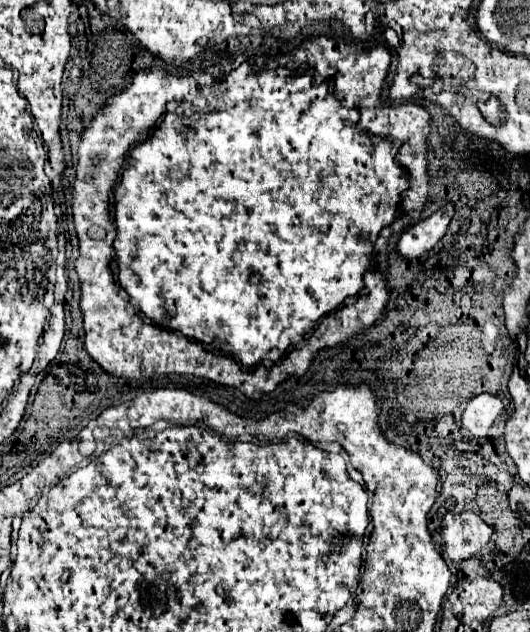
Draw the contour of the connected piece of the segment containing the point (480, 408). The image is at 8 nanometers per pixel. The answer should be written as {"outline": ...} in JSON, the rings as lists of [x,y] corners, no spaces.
{"outline":[[[482,393],[466,405],[462,413],[462,427],[468,429],[474,437],[486,437],[488,429],[492,427],[496,417],[502,413],[502,409],[504,405],[496,395]]]}

